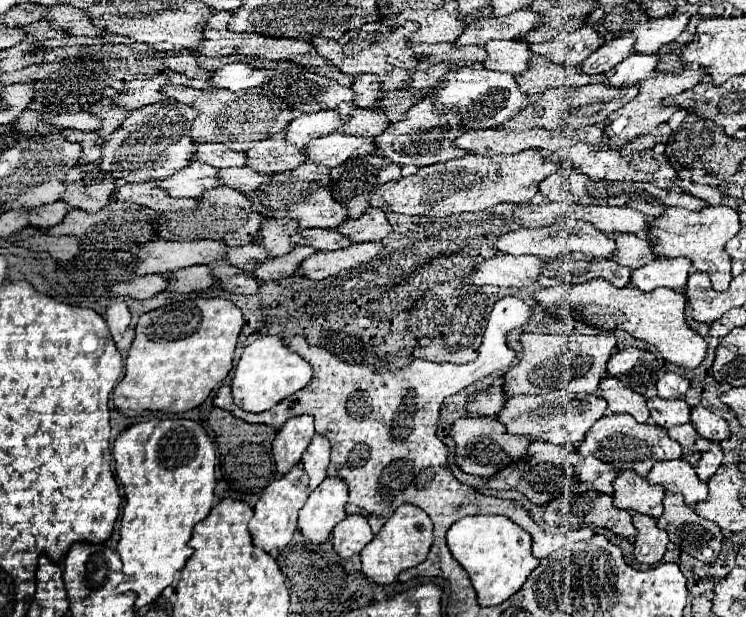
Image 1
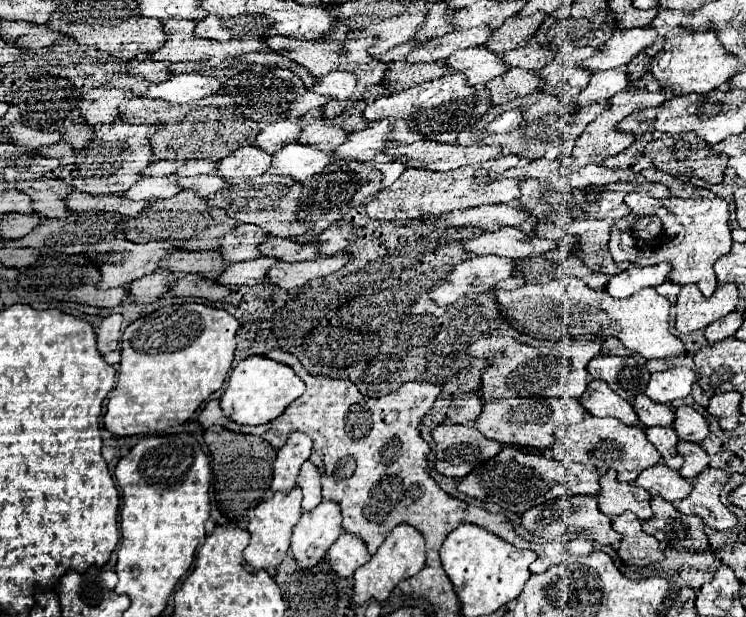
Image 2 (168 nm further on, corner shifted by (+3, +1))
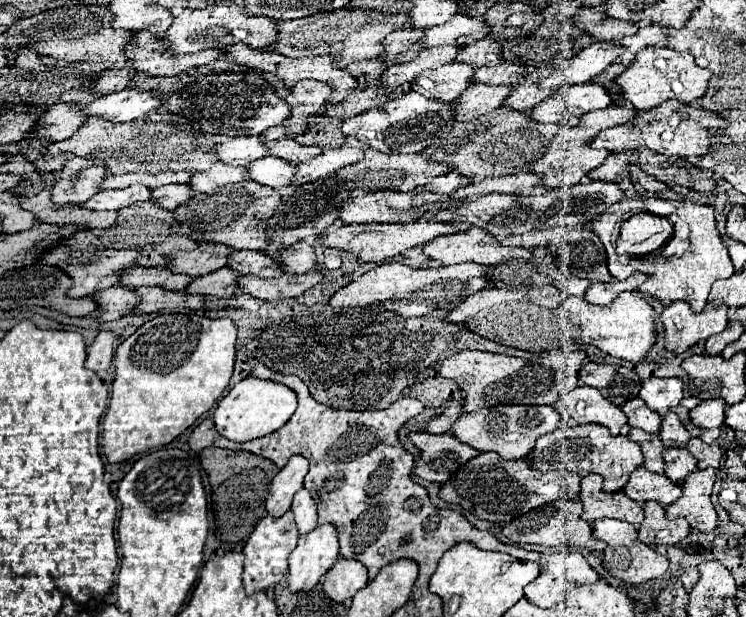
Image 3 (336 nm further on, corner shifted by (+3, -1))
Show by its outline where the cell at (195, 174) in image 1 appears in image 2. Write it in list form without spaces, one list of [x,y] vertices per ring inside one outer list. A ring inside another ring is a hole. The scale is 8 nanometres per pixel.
[[[177,175],[173,177],[143,177],[131,189],[121,193],[123,199],[129,201],[151,201],[151,199],[167,199],[177,195]]]

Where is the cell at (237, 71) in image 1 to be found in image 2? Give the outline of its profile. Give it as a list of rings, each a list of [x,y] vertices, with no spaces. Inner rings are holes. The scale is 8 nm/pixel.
[[[187,73],[187,75],[173,75],[169,77],[169,81],[151,85],[147,91],[141,93],[141,97],[161,99],[169,103],[191,103],[201,97],[213,95],[219,87],[221,87],[221,81],[215,77]]]

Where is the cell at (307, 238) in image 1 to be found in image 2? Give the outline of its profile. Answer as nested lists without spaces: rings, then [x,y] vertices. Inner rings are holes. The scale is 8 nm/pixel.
[[[269,237],[259,245],[261,257],[275,257],[279,261],[295,263],[295,261],[311,261],[317,255],[317,245],[313,243],[295,243],[293,239]]]

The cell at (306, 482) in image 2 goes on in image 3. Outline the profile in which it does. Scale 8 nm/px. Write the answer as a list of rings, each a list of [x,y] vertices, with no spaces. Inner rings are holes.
[[[305,487],[293,497],[291,511],[295,513],[295,523],[301,535],[309,533],[317,525],[317,501],[313,501],[311,491],[307,491]]]

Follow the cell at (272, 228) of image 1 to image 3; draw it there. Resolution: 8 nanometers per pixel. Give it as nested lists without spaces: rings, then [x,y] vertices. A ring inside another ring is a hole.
[[[201,243],[195,251],[191,253],[175,253],[171,255],[169,267],[175,273],[187,273],[187,275],[207,275],[213,273],[221,267],[225,267],[225,255],[229,255],[229,247],[221,243]]]

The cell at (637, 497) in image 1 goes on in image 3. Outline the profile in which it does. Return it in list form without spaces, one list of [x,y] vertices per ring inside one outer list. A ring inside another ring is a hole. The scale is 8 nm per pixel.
[[[585,475],[581,481],[581,501],[583,501],[583,513],[581,517],[585,521],[597,521],[605,517],[623,519],[631,525],[643,523],[643,507],[629,499],[623,491],[617,493],[605,493],[601,475]]]

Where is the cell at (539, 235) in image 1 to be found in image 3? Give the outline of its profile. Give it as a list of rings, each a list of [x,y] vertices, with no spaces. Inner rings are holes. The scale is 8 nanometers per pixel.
[[[471,227],[469,231],[455,235],[441,235],[427,243],[423,251],[441,261],[443,265],[455,265],[465,261],[475,263],[505,263],[505,259],[531,259],[533,251],[525,247],[505,247],[493,235],[485,235],[481,227]]]

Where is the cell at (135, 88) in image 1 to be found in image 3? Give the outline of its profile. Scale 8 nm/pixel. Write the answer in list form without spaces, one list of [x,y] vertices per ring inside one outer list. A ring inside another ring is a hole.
[[[57,103],[37,121],[33,135],[49,141],[63,141],[73,135],[73,131],[85,123],[81,109],[75,103]]]

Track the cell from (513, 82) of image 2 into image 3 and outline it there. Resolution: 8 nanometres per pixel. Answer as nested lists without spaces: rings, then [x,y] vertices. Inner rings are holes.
[[[475,83],[457,99],[457,121],[471,121],[483,113],[499,109],[513,93],[513,85],[485,85]]]

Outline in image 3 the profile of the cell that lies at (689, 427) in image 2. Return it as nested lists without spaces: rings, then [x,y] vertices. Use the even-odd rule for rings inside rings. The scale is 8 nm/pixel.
[[[667,413],[663,417],[661,425],[661,441],[665,447],[685,447],[691,439],[691,433],[685,429],[683,421],[677,417],[677,413]]]

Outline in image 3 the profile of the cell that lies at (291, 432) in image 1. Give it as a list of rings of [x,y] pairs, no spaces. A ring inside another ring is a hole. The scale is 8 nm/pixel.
[[[303,455],[289,457],[289,463],[279,469],[271,481],[271,497],[267,497],[265,507],[271,515],[281,517],[289,507],[293,495],[303,487],[303,477],[307,475],[307,459]]]

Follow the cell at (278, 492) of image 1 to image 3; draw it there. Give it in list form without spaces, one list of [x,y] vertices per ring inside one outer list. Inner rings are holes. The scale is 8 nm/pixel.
[[[287,511],[281,517],[265,515],[253,529],[249,541],[243,547],[245,569],[243,569],[243,587],[251,595],[255,591],[265,591],[271,585],[277,585],[287,573],[287,557],[297,547],[299,531],[293,523],[293,513]]]

